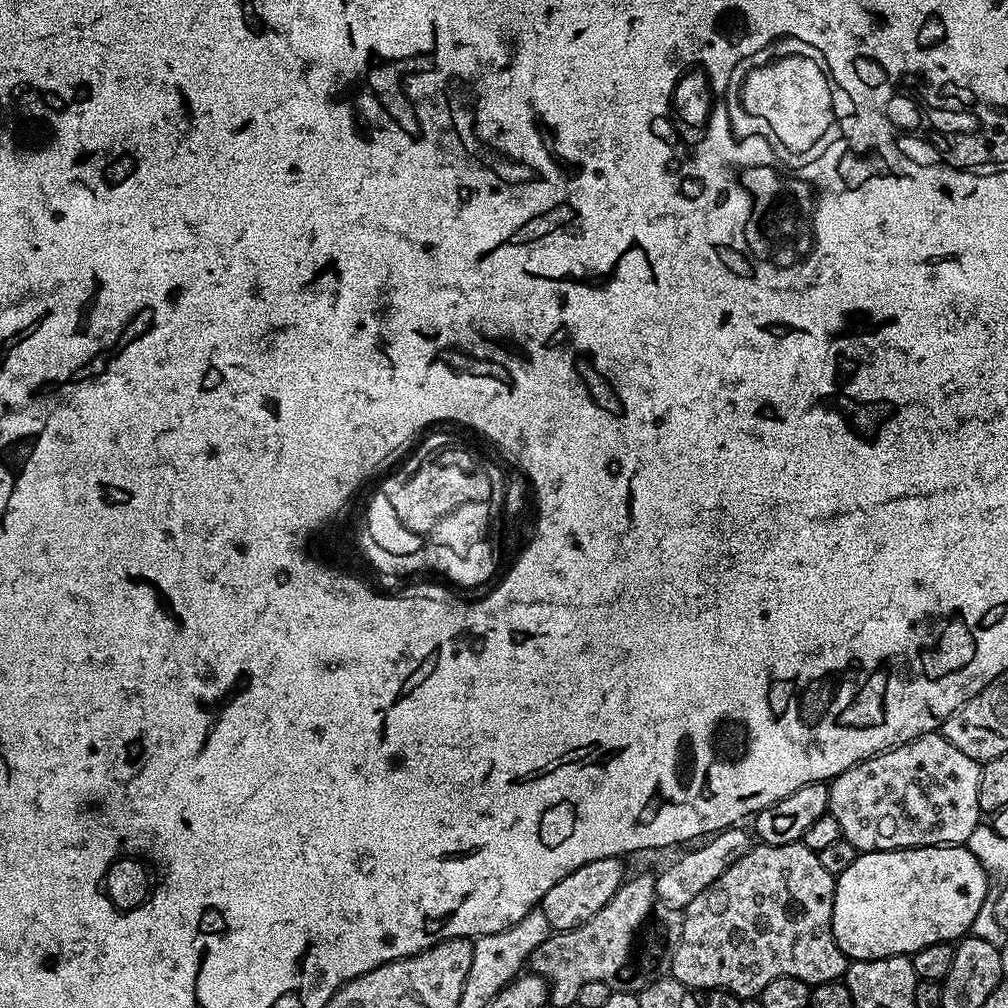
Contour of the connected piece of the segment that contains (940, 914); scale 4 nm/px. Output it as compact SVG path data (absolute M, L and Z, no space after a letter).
M933 846L931 848L897 848L895 852L862 852L859 853L854 862L854 866L848 867L841 876L836 877L836 893L834 894L834 914L832 915L832 933L836 939L836 945L844 951L849 961L857 960L881 960L891 956L911 957L913 952L922 950L926 946L935 944L947 944L949 942L959 941L961 938L969 935L972 930L972 923L982 910L985 900L989 899L988 884L990 877L974 858L974 854L967 846Z

